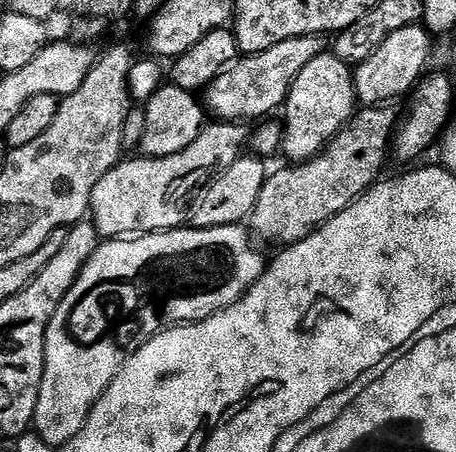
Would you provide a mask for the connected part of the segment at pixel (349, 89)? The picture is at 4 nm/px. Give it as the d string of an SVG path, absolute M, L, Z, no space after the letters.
M333 53L313 57L293 81L287 94L287 102L282 108L283 128L282 154L288 155L292 164L312 159L326 147L328 141L351 120L357 110L353 71Z

